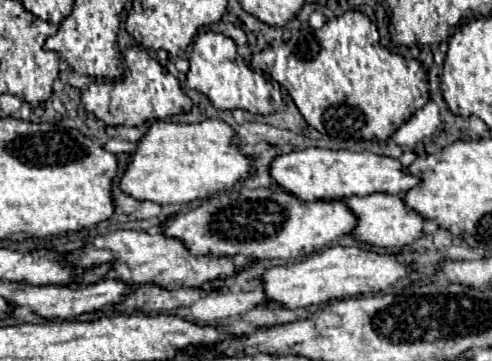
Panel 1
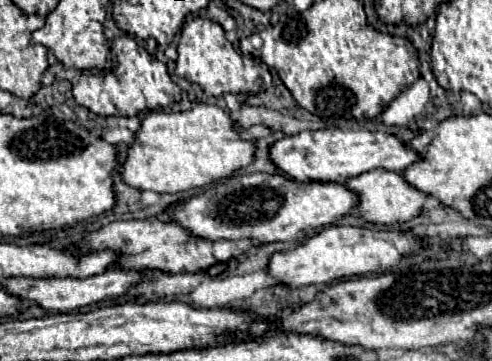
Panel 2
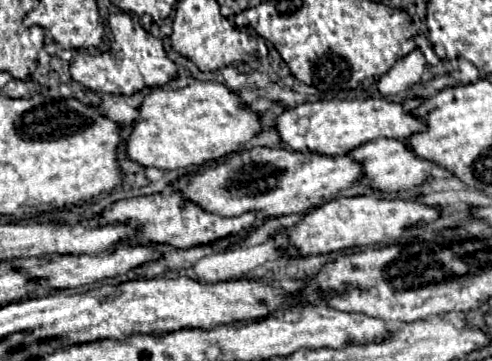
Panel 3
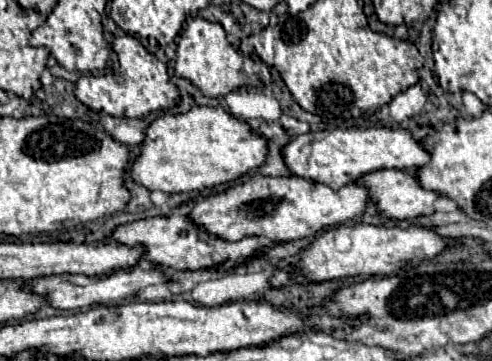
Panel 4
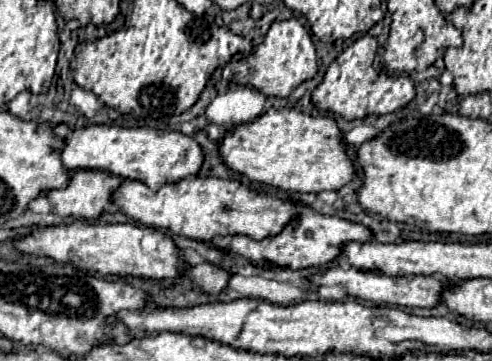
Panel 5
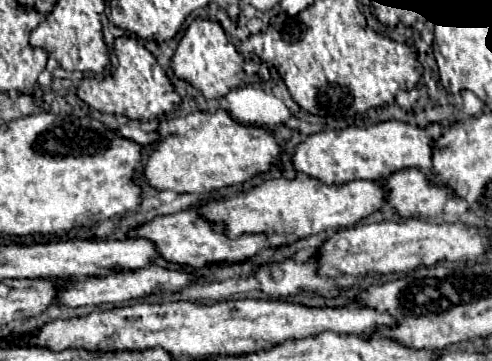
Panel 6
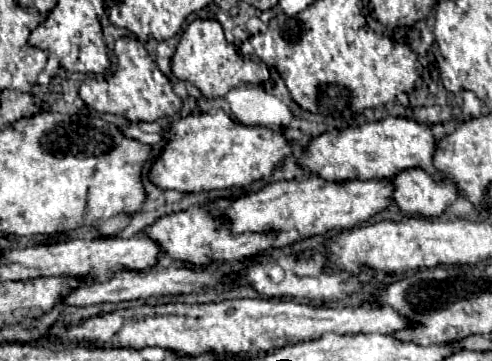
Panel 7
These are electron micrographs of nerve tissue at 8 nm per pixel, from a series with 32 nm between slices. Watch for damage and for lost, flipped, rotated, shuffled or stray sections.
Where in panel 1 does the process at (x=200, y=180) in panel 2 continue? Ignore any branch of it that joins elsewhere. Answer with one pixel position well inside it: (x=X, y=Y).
(x=176, y=162)

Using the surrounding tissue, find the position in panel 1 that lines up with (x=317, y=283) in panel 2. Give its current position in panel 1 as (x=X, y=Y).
(x=318, y=302)

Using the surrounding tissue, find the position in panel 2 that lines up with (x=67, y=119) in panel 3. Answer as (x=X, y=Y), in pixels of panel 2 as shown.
(x=69, y=140)

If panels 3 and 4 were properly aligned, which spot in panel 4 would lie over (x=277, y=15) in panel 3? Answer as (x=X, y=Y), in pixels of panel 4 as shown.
(x=282, y=42)

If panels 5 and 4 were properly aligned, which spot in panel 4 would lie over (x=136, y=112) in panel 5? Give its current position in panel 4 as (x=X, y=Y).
(x=355, y=112)

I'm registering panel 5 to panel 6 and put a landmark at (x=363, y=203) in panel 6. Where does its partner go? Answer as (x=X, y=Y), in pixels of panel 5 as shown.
(x=128, y=203)

